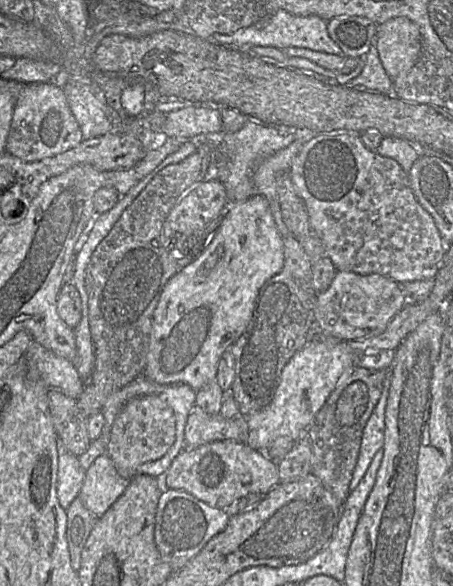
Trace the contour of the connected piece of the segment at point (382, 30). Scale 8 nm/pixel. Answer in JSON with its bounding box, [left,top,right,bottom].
[375,17,420,80]

